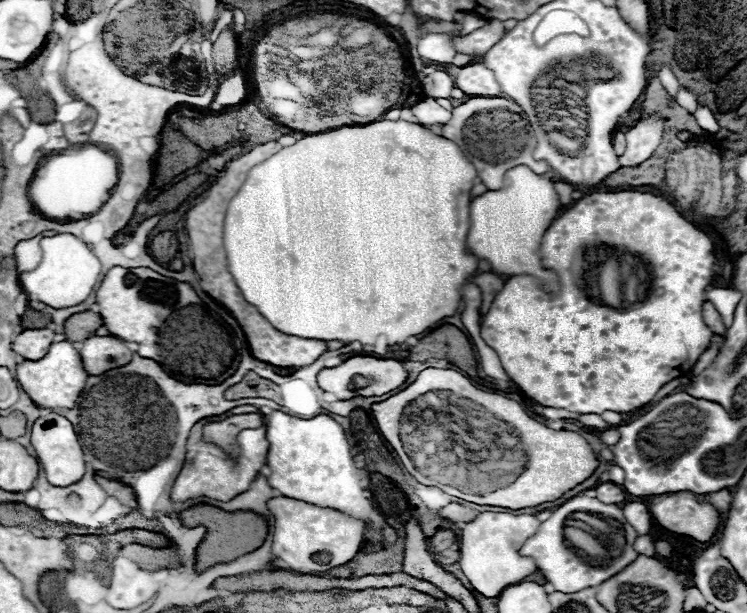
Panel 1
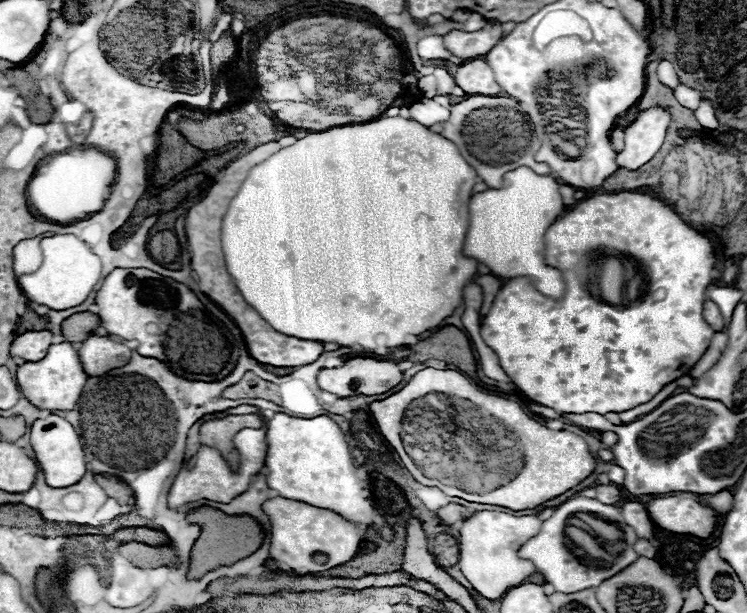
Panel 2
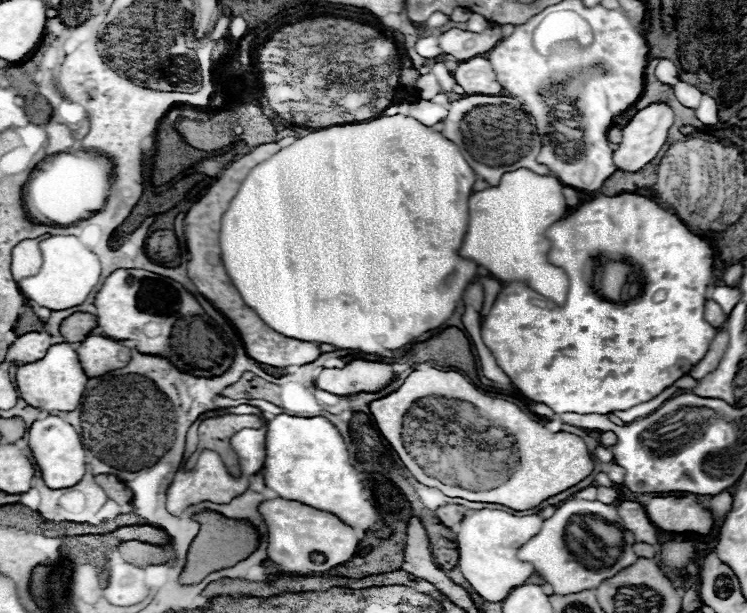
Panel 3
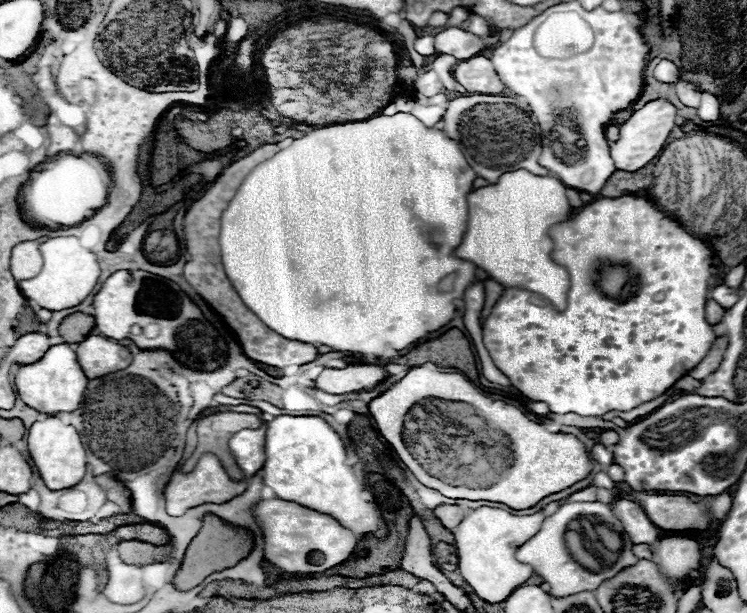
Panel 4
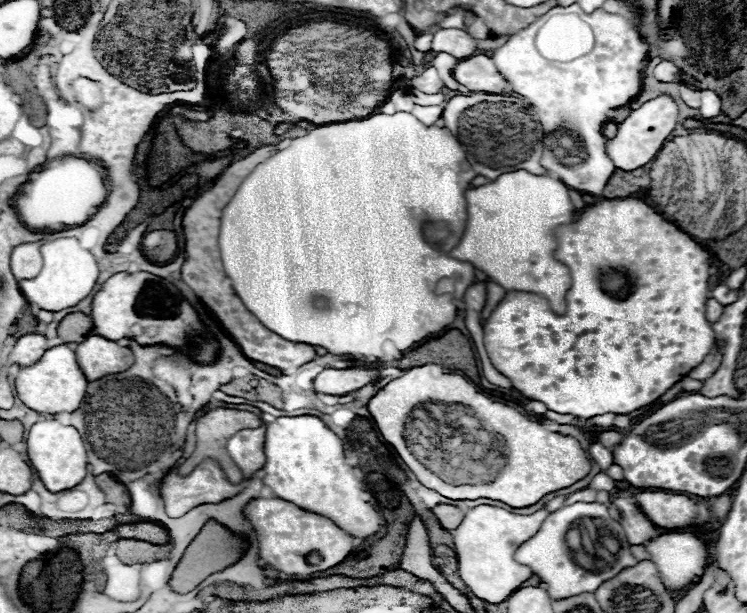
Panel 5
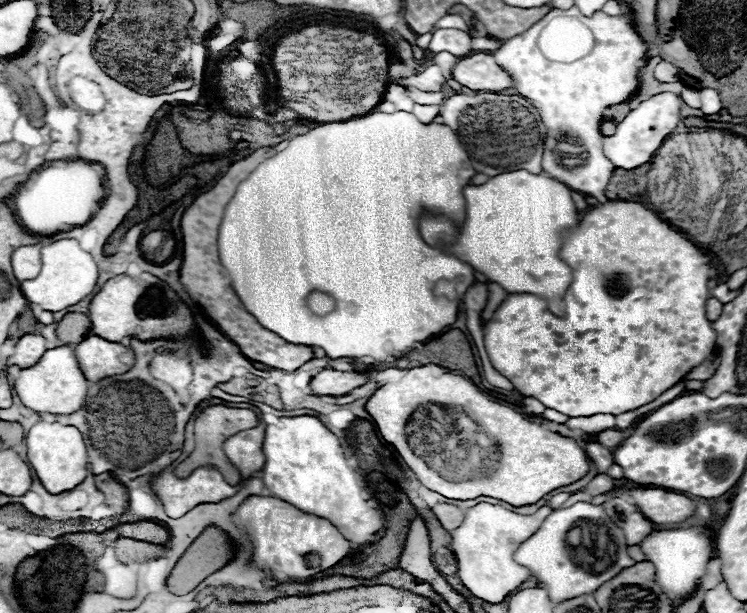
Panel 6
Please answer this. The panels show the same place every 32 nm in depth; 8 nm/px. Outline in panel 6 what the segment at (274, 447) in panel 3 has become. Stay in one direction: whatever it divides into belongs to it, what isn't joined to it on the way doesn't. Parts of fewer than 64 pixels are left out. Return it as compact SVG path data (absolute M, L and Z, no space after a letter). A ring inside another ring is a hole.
M280 418L276 426L266 426L262 452L266 464L256 476L261 478L272 496L286 500L306 514L330 520L352 548L368 544L372 536L386 526L384 514L362 498L362 490L354 470L346 464L338 438L318 418Z

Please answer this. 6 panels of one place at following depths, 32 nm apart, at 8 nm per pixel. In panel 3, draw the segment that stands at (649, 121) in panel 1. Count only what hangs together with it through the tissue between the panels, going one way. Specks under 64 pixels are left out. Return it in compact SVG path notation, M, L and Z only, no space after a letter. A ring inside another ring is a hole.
M654 102L654 104L638 110L632 116L632 120L626 126L622 126L622 142L612 150L616 168L636 172L644 164L648 164L660 152L662 144L666 142L668 130L672 128L672 122L674 122L674 110L666 102Z

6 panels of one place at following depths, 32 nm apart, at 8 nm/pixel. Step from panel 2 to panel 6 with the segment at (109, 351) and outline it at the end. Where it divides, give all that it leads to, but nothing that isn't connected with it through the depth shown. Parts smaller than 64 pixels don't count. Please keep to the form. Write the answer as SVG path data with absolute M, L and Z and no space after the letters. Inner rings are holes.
M86 336L76 348L74 356L88 382L98 382L108 376L118 376L134 366L134 352L118 342L102 340L100 336ZM128 356L132 364L124 364L120 358Z

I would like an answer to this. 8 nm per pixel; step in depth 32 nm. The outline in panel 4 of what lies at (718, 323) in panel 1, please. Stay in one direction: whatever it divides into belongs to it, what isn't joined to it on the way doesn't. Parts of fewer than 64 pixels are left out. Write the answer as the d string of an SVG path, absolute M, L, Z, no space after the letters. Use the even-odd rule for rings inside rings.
M708 300L706 302L706 320L710 324L718 324L718 320L722 320L722 316L724 316L724 308L718 302Z

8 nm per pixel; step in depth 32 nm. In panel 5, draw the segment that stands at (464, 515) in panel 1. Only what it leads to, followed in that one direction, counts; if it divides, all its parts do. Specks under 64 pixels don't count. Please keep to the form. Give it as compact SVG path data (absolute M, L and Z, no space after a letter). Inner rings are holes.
M444 504L444 506L436 506L432 508L432 512L436 514L436 518L444 524L446 530L452 530L458 526L458 522L464 518L464 512L456 506L450 506L450 504Z

